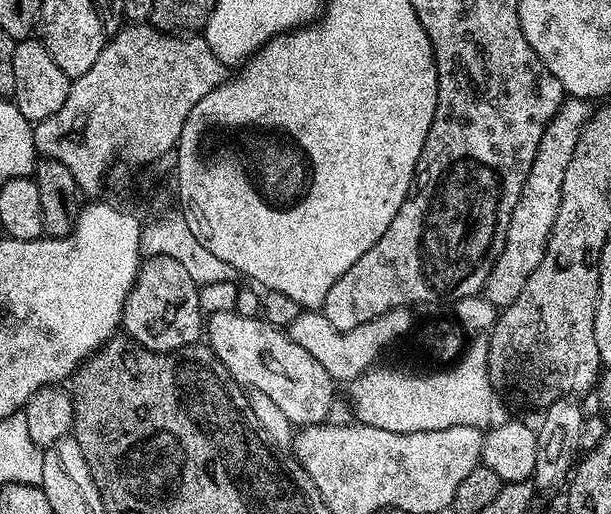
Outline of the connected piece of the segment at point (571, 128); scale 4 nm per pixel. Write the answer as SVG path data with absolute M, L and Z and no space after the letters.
M566 96L561 106L557 108L555 116L547 123L543 139L539 139L539 151L535 151L527 183L523 183L519 203L515 203L515 211L511 211L511 223L507 223L503 251L499 251L491 267L491 275L487 275L485 280L483 295L496 307L510 305L515 303L515 299L519 299L523 283L531 279L531 271L535 271L535 267L539 267L543 259L551 227L559 215L567 163L571 163L571 155L575 155L575 143L579 143L579 135L591 116L589 105L590 102L584 97Z

